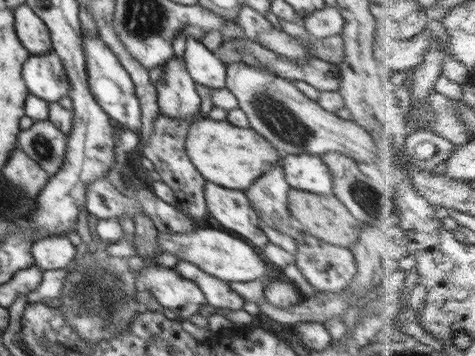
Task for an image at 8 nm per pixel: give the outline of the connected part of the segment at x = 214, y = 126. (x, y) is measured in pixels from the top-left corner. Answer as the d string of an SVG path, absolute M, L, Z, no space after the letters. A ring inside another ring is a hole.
M208 116L195 120L190 126L185 148L191 162L206 181L231 190L248 189L262 174L281 161L273 145L251 127L233 126L229 121L214 121Z

